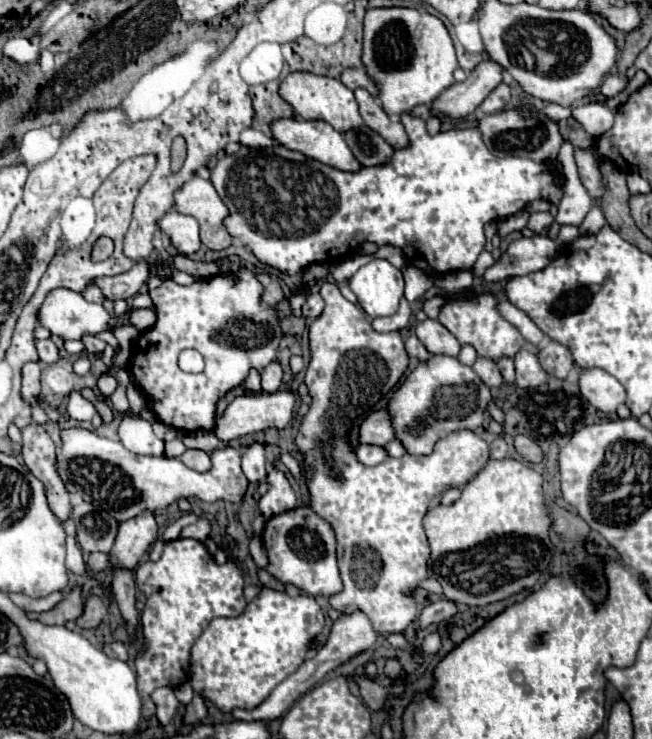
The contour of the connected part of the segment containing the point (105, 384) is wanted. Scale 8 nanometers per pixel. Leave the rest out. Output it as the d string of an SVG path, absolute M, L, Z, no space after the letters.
M102 374L98 380L98 388L100 388L102 396L110 396L116 390L116 386L118 386L118 382L112 374Z

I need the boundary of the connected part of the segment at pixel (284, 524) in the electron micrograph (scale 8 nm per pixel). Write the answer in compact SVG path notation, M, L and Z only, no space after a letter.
M294 508L270 518L264 526L262 542L270 558L266 570L280 582L290 582L310 596L332 596L342 590L332 526L316 516L312 508Z

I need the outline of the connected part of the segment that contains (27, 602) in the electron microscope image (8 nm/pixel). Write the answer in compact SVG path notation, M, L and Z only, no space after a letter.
M54 592L54 594L44 596L44 598L30 598L30 596L24 596L24 594L12 594L12 602L16 606L20 606L22 610L26 610L26 612L46 612L46 610L52 610L62 598L64 598L62 592Z

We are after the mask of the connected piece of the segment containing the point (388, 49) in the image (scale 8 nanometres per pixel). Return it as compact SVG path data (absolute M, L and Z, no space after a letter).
M372 8L364 16L364 38L362 38L362 64L368 78L378 88L378 100L384 112L392 118L398 118L404 112L410 112L418 104L432 104L442 90L454 84L452 72L458 66L452 38L444 22L428 12L420 14L416 8Z

